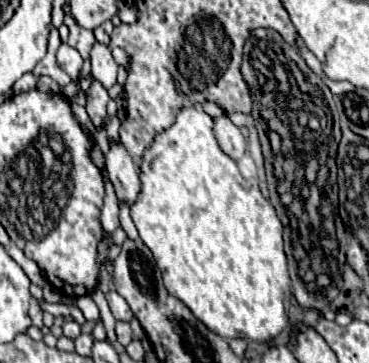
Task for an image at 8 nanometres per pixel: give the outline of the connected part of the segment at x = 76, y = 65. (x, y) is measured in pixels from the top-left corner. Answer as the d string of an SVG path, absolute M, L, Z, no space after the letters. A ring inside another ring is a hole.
M61 43L59 51L57 51L57 65L71 77L71 79L77 79L79 77L79 71L81 71L81 65L83 65L83 59L79 55L77 49L69 47L67 43Z

